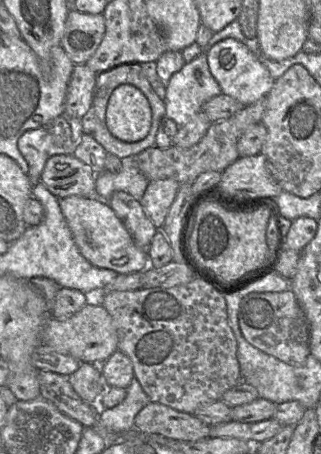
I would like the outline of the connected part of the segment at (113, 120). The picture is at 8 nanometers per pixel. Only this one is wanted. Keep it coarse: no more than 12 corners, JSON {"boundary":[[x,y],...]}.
{"boundary":[[131,84],[111,93],[105,123],[134,143],[149,133],[152,111]]}

